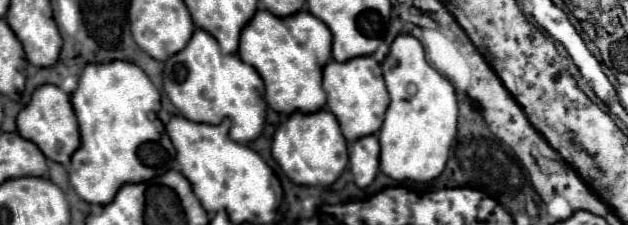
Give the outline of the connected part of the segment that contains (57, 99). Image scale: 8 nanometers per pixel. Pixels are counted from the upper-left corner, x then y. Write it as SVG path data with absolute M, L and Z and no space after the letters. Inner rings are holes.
M43 84L35 88L29 104L17 114L17 132L25 140L31 140L33 144L37 144L47 160L69 164L71 154L79 146L79 128L77 128L77 118L75 118L69 94L65 94L61 88L53 84Z

